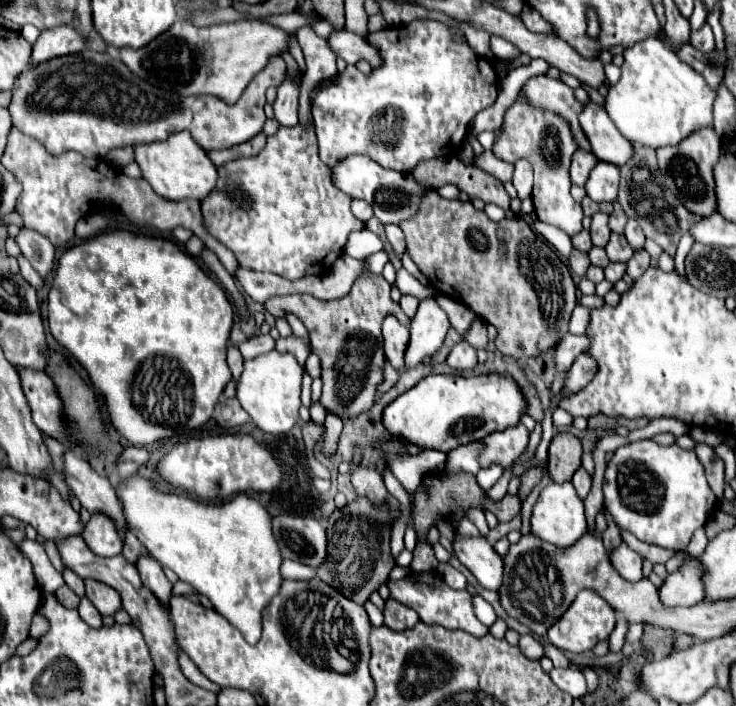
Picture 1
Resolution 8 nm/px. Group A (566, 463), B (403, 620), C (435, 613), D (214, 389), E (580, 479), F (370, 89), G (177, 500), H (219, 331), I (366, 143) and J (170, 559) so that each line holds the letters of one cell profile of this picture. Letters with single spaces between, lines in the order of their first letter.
A
B
C
D H
E
F I
G J

